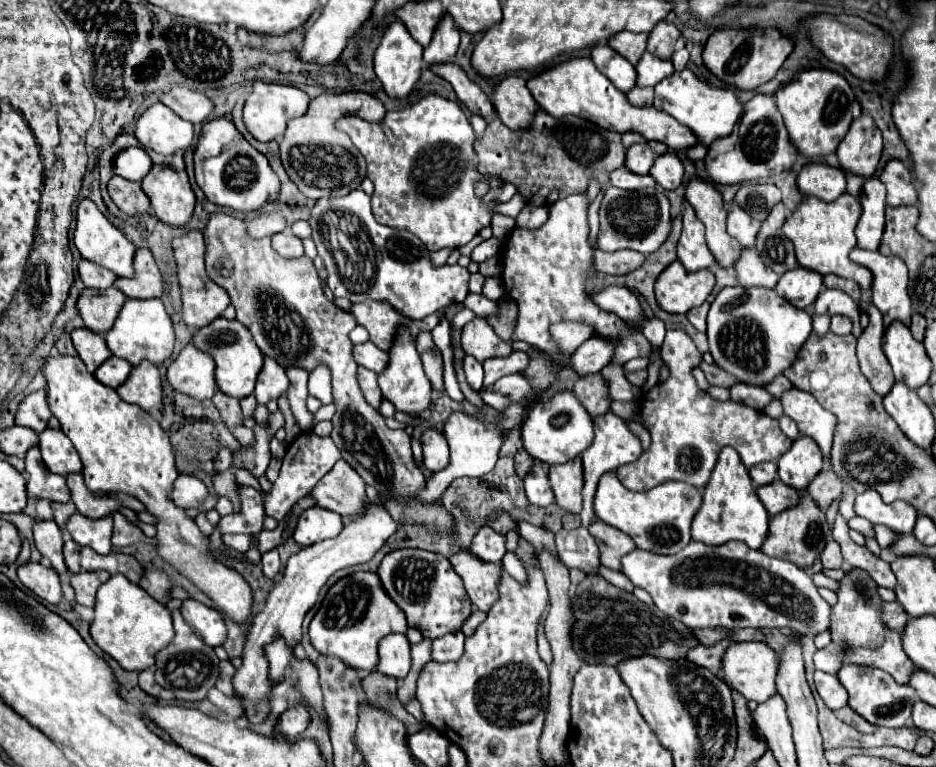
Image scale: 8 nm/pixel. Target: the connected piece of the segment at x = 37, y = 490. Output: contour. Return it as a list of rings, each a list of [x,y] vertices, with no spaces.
[[[33,445],[25,455],[25,473],[27,473],[27,493],[31,497],[59,503],[67,503],[71,499],[69,489],[65,485],[65,477],[49,473],[49,469],[45,469],[37,445]]]

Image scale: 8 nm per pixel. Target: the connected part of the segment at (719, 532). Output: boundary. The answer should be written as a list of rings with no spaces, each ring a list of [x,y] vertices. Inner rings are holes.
[[[725,447],[719,453],[717,465],[711,473],[709,483],[703,491],[703,503],[693,517],[691,537],[707,545],[723,545],[727,541],[743,541],[751,549],[759,549],[767,537],[769,515],[761,505],[749,471],[739,459],[739,453],[733,447]]]

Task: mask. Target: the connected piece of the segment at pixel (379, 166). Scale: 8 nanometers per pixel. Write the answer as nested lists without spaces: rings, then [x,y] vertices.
[[[429,93],[403,111],[387,111],[381,123],[369,123],[359,117],[347,115],[337,121],[337,129],[345,131],[351,137],[353,145],[367,161],[367,177],[375,185],[371,207],[375,219],[381,225],[405,229],[419,237],[429,251],[439,251],[445,247],[463,247],[479,233],[479,229],[491,223],[489,207],[483,205],[481,199],[477,199],[473,193],[473,185],[479,179],[477,155],[473,153],[475,133],[459,103]]]

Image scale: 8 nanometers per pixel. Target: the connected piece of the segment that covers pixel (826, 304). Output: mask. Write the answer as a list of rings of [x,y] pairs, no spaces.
[[[823,289],[819,293],[815,305],[813,305],[813,311],[819,313],[819,315],[827,313],[827,315],[847,315],[847,317],[851,317],[853,319],[853,335],[859,337],[859,333],[861,333],[859,311],[857,311],[855,301],[847,293],[839,291],[839,289]]]

